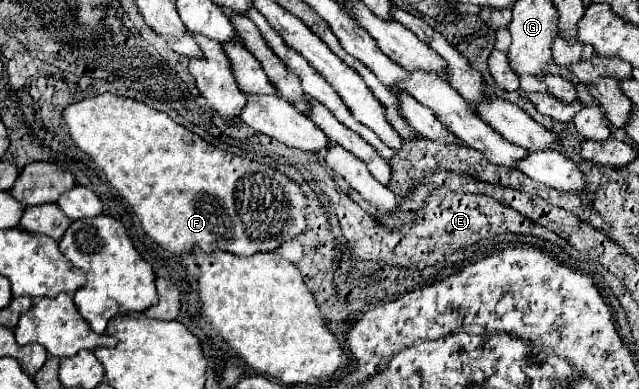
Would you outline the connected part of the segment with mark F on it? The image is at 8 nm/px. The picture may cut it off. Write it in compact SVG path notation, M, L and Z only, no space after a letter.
M104 92L96 98L70 104L64 110L62 126L70 132L74 144L104 170L108 182L130 202L144 232L168 252L188 254L194 246L200 246L204 252L218 248L238 256L252 256L258 252L272 252L308 230L304 212L308 206L306 194L292 178L278 174L272 168L268 172L266 164L208 144L200 136L170 120L164 112L158 112L134 98Z

